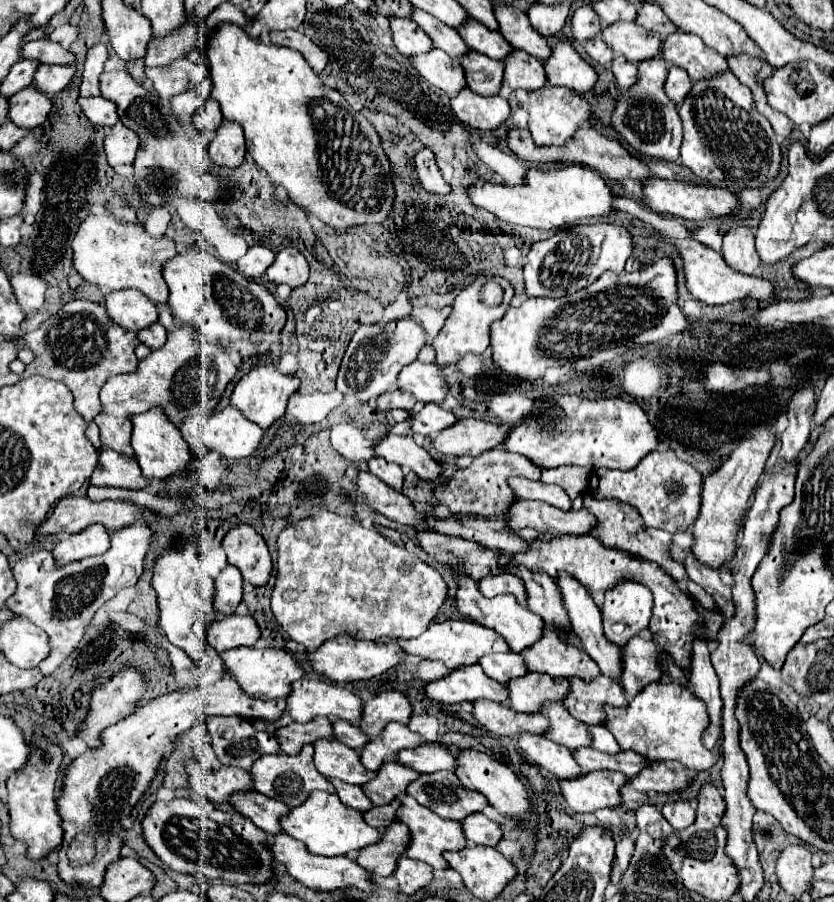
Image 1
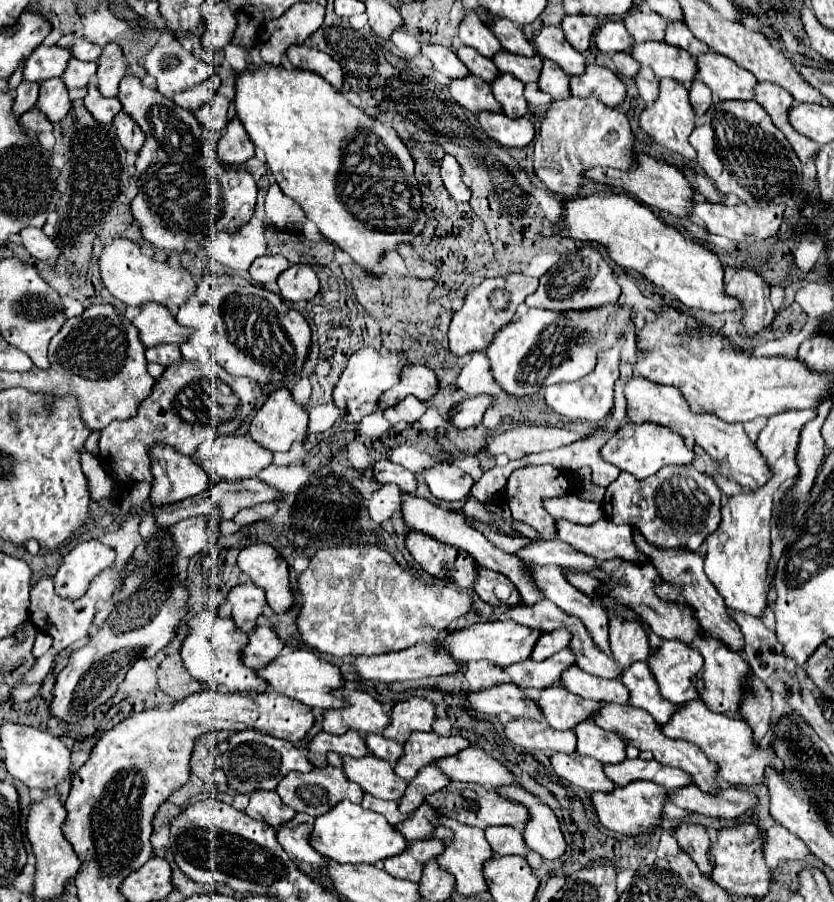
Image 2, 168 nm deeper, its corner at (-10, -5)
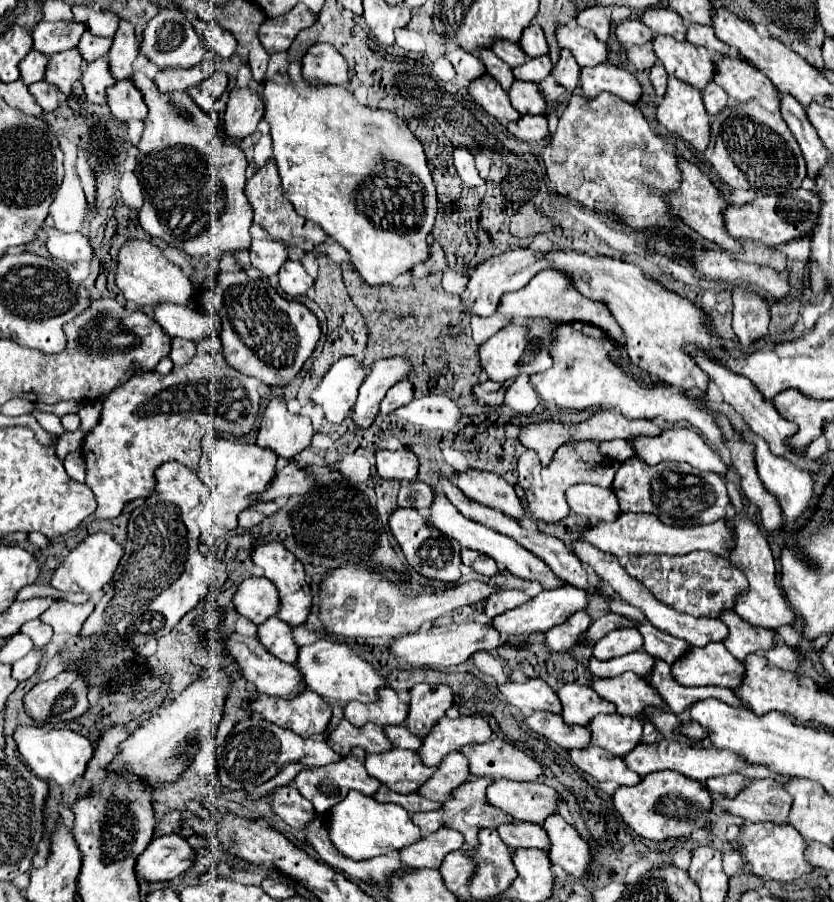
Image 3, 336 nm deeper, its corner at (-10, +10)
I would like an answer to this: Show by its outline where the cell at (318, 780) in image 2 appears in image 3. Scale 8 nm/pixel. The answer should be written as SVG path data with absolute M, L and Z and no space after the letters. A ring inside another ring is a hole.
M352 748L348 756L344 756L338 762L326 764L326 766L314 766L314 768L306 768L302 770L294 780L292 786L298 788L298 792L312 802L312 806L316 808L316 812L328 812L334 804L338 804L350 790L358 790L366 796L374 796L374 790L378 790L378 780L374 780L372 776L366 774L366 770L362 768L362 760L364 760L366 752L362 748Z

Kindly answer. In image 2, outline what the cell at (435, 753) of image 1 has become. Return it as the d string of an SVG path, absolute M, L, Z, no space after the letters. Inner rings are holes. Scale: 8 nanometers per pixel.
M478 745L464 749L458 755L436 761L436 767L442 769L446 775L450 775L450 779L454 781L486 785L490 789L518 783L516 777L500 761L496 761L490 753L486 753Z

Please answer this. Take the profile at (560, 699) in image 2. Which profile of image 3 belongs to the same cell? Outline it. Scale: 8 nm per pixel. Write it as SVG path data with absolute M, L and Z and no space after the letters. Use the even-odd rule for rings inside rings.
M562 684L562 688L556 692L562 702L562 718L566 724L582 724L588 726L588 722L596 714L610 714L614 712L614 704L600 698L590 686L580 684Z

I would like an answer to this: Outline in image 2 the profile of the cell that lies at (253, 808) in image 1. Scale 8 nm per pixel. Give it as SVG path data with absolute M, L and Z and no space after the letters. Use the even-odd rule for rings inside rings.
M298 813L292 821L288 821L278 829L278 843L290 857L310 863L316 869L322 869L322 863L326 863L326 859L318 855L318 851L314 851L314 847L310 845L312 829L314 829L314 817Z

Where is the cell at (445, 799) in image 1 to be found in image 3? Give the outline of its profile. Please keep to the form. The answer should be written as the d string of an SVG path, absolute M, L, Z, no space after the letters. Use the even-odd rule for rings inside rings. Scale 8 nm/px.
M494 778L486 788L488 804L514 816L514 820L542 824L546 816L556 812L556 790L542 782L514 782Z

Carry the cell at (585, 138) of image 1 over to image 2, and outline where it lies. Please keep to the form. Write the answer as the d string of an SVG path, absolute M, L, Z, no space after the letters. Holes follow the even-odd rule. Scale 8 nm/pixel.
M638 155L636 165L638 167L634 171L616 171L616 169L606 169L606 167L594 167L594 169L586 171L586 177L594 179L598 183L616 187L616 189L632 195L638 203L654 207L658 211L666 211L680 219L688 219L692 215L690 207L694 205L694 189L678 167L674 167L666 161L658 161L650 155Z

